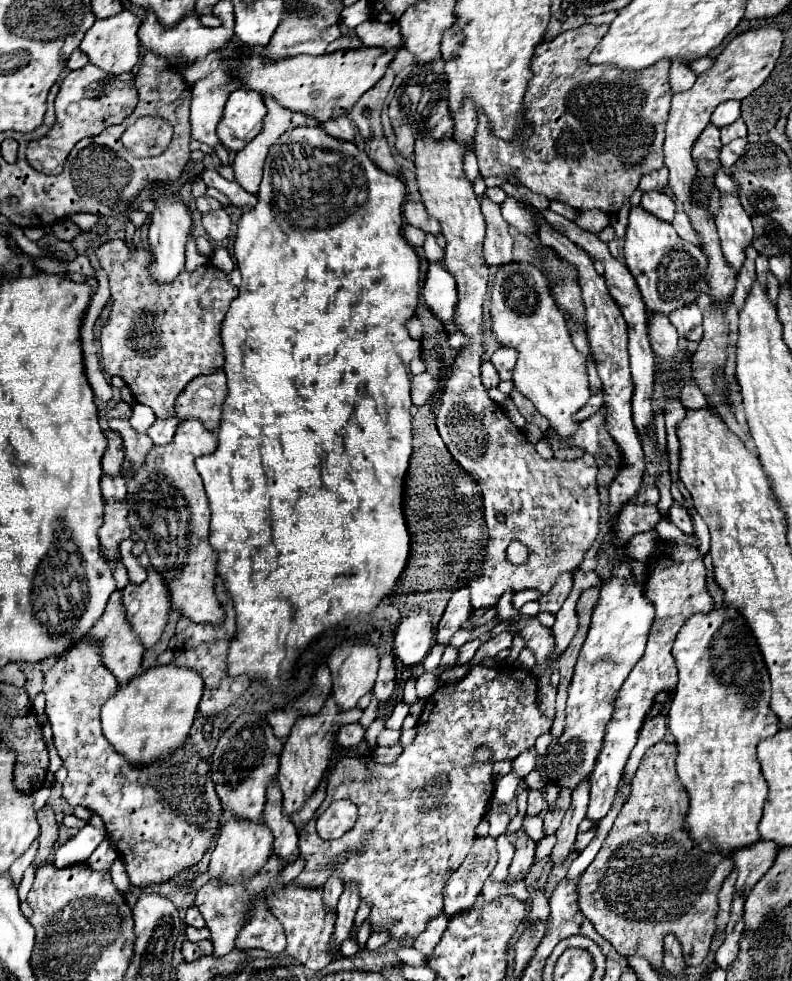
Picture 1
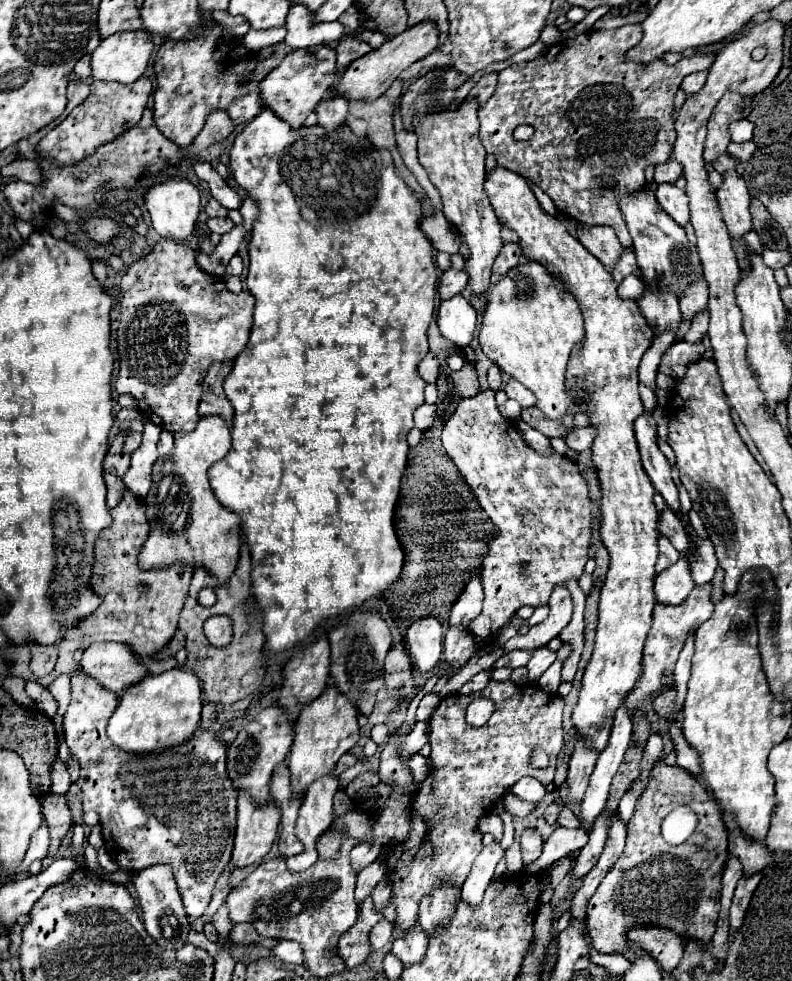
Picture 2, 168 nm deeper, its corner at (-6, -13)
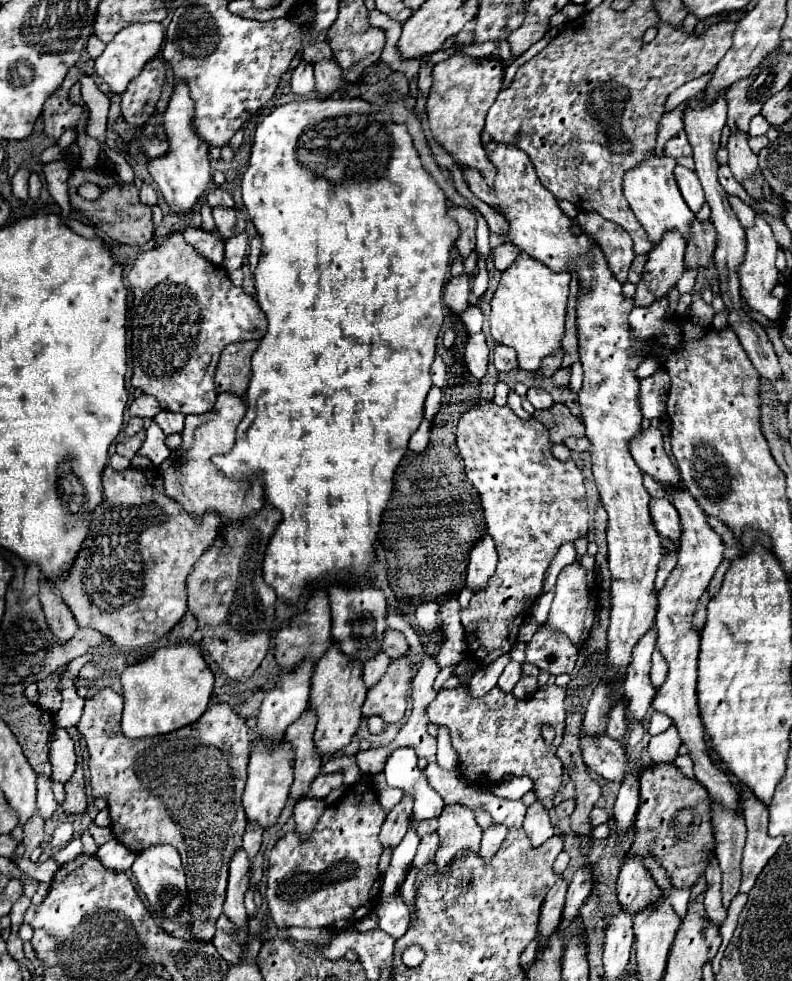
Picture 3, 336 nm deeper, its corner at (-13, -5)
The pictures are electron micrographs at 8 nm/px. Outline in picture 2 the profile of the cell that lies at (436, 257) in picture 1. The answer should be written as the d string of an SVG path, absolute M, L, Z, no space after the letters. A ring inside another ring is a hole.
M447 269L441 279L439 279L439 295L441 299L453 297L455 293L461 293L467 285L467 275L463 271L455 271L455 269Z

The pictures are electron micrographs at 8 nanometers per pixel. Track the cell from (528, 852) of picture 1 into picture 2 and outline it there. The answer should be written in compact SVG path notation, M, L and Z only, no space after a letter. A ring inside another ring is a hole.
M525 829L521 835L521 851L523 851L523 863L531 865L539 859L543 849L543 839L535 829Z

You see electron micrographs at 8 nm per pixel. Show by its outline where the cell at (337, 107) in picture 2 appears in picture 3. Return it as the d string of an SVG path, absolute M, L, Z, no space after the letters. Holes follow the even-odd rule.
M322 59L322 61L312 63L312 67L314 67L314 77L316 77L316 89L322 95L332 95L344 83L342 69L338 67L336 61Z

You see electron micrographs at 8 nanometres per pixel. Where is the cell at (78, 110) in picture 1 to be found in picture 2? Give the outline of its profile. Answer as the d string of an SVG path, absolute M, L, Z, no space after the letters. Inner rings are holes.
M147 77L137 79L131 85L121 85L113 81L93 81L89 97L77 105L63 123L59 123L53 131L49 131L37 145L37 155L59 163L79 163L87 157L91 157L103 143L111 143L111 139L117 139L127 131L127 127L135 127L139 123L141 113L147 105L147 99L151 95L151 81Z

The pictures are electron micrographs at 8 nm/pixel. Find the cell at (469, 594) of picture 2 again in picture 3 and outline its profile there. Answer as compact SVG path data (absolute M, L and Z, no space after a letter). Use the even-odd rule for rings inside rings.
M486 533L470 551L470 563L468 563L468 585L472 591L480 591L486 587L486 581L492 577L498 563L498 553L494 547L494 541Z

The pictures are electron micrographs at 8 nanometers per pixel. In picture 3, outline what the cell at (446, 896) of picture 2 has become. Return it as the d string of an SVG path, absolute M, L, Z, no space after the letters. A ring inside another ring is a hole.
M460 803L446 805L442 815L438 817L438 835L440 835L440 849L436 851L436 867L442 871L452 863L452 859L460 851L480 851L482 827L476 823L474 813Z

